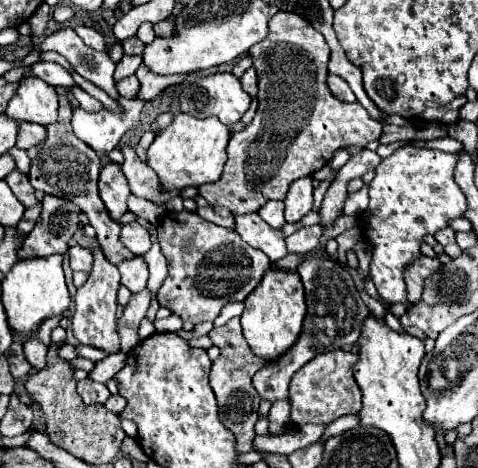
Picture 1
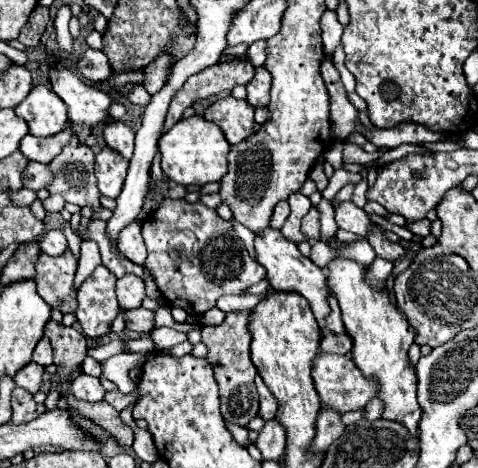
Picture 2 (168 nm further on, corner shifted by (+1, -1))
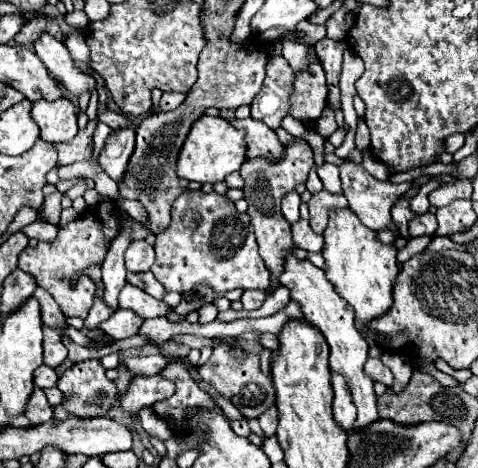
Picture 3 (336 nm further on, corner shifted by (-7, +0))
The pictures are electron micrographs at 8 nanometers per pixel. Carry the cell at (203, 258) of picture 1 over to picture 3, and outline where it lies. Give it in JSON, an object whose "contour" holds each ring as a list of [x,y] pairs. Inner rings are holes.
{"contour":[[[186,189],[172,205],[172,223],[156,235],[156,261],[150,269],[166,291],[188,293],[194,285],[206,283],[214,291],[268,289],[268,271],[258,255],[250,217],[238,213],[226,195]]]}

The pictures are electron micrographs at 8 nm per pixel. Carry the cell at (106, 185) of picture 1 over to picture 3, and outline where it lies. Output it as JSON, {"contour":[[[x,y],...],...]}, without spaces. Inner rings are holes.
{"contour":[[[132,127],[116,129],[108,135],[98,163],[114,181],[120,181],[124,177],[132,151],[134,151],[134,129]]]}

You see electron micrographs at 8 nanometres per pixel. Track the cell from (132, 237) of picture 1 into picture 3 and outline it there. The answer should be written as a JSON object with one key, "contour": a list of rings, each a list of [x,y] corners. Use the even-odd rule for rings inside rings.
{"contour":[[[146,241],[130,243],[130,247],[126,249],[126,255],[124,255],[124,261],[126,261],[126,269],[132,273],[150,271],[150,267],[154,263],[154,249]]]}

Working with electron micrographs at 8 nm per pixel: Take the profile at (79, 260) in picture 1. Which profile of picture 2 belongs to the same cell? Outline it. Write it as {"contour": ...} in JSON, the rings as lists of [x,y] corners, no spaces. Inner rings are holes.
{"contour":[[[50,230],[38,240],[38,244],[42,246],[42,252],[48,256],[62,256],[68,252],[68,240],[60,230]]]}

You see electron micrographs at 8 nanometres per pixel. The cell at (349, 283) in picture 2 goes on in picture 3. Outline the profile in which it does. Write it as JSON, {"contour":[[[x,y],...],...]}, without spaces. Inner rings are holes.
{"contour":[[[332,209],[328,227],[324,231],[324,259],[326,259],[326,277],[334,285],[334,289],[352,305],[356,313],[358,329],[364,337],[374,337],[372,331],[364,327],[368,319],[384,315],[388,307],[392,307],[392,283],[398,275],[396,265],[396,247],[394,243],[380,243],[376,231],[368,229],[352,209]]]}

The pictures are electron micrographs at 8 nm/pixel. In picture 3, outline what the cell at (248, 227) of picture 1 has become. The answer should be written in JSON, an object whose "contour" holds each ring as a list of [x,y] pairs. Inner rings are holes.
{"contour":[[[288,255],[288,263],[284,267],[284,275],[280,275],[280,285],[290,289],[290,297],[296,299],[298,303],[302,303],[302,311],[306,321],[316,327],[318,331],[322,331],[328,347],[330,347],[330,371],[336,371],[340,375],[344,375],[350,393],[352,393],[352,401],[358,409],[356,421],[352,425],[352,431],[360,431],[360,427],[368,427],[374,421],[378,421],[378,411],[376,411],[376,393],[374,393],[374,385],[372,379],[364,373],[364,363],[368,359],[368,341],[360,335],[360,331],[356,329],[354,323],[354,315],[352,315],[352,307],[332,289],[332,283],[326,279],[324,271],[314,267],[310,261],[298,261],[294,255]]]}

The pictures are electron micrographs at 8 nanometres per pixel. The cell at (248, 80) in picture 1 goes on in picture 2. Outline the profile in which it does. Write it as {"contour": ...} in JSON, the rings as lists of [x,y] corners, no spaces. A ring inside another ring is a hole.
{"contour":[[[256,68],[254,78],[246,86],[248,102],[252,106],[266,106],[270,100],[270,72],[266,68]]]}

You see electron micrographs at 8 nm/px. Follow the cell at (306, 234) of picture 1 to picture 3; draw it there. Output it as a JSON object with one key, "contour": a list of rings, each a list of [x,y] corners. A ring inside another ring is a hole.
{"contour":[[[320,191],[314,193],[312,199],[308,201],[308,209],[310,209],[310,227],[314,229],[314,233],[322,233],[326,229],[328,223],[328,211],[332,207],[344,207],[346,201],[342,195],[334,195],[328,191]]]}

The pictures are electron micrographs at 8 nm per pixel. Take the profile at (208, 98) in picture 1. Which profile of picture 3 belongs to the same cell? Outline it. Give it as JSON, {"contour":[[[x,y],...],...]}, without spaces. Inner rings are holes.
{"contour":[[[248,117],[248,119],[234,119],[232,125],[246,133],[248,159],[264,157],[270,161],[280,161],[284,157],[284,145],[278,141],[278,135],[266,123]]]}

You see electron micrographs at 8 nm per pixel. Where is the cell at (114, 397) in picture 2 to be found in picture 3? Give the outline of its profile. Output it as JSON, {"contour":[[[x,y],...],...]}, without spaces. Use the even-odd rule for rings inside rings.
{"contour":[[[138,375],[130,381],[128,393],[120,399],[122,409],[130,413],[138,413],[142,407],[152,407],[158,401],[164,401],[174,395],[174,383],[170,379],[164,379],[164,375]]]}

